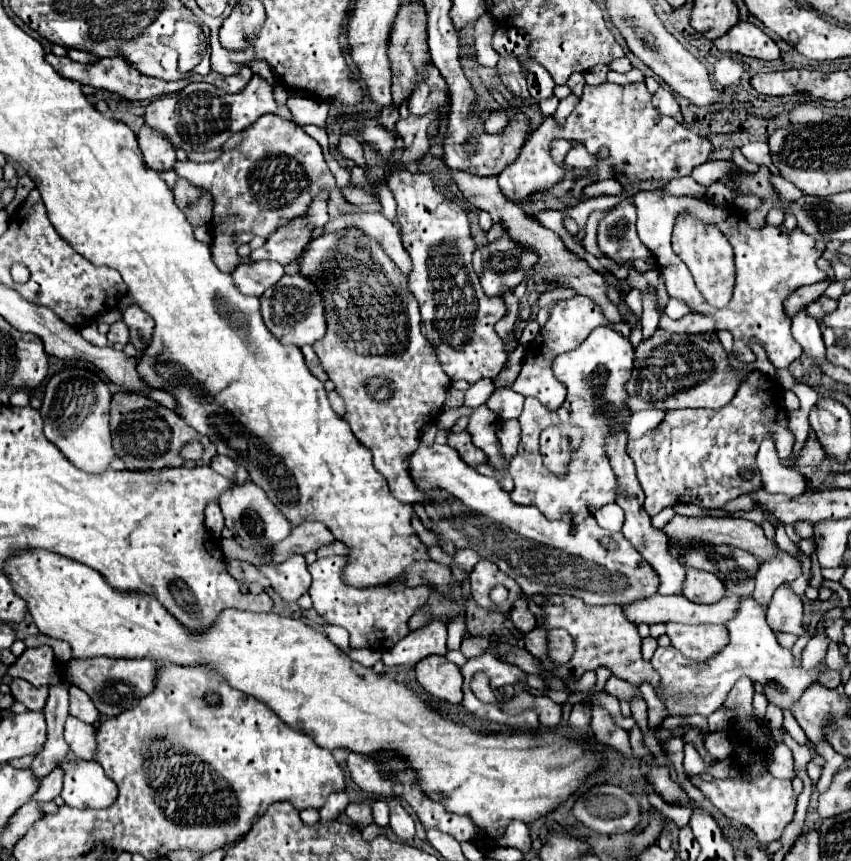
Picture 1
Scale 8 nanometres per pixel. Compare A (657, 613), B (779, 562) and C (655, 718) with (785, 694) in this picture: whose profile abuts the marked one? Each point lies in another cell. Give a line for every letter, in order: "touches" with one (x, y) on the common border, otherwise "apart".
A: touches (735, 612)
B: touches (757, 601)
C: touches (664, 706)

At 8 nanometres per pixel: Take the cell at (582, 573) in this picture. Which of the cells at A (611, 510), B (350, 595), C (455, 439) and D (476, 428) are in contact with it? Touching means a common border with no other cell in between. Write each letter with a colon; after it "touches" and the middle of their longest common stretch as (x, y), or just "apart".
A: touches (604, 527)
B: apart
C: touches (460, 457)
D: touches (503, 489)

